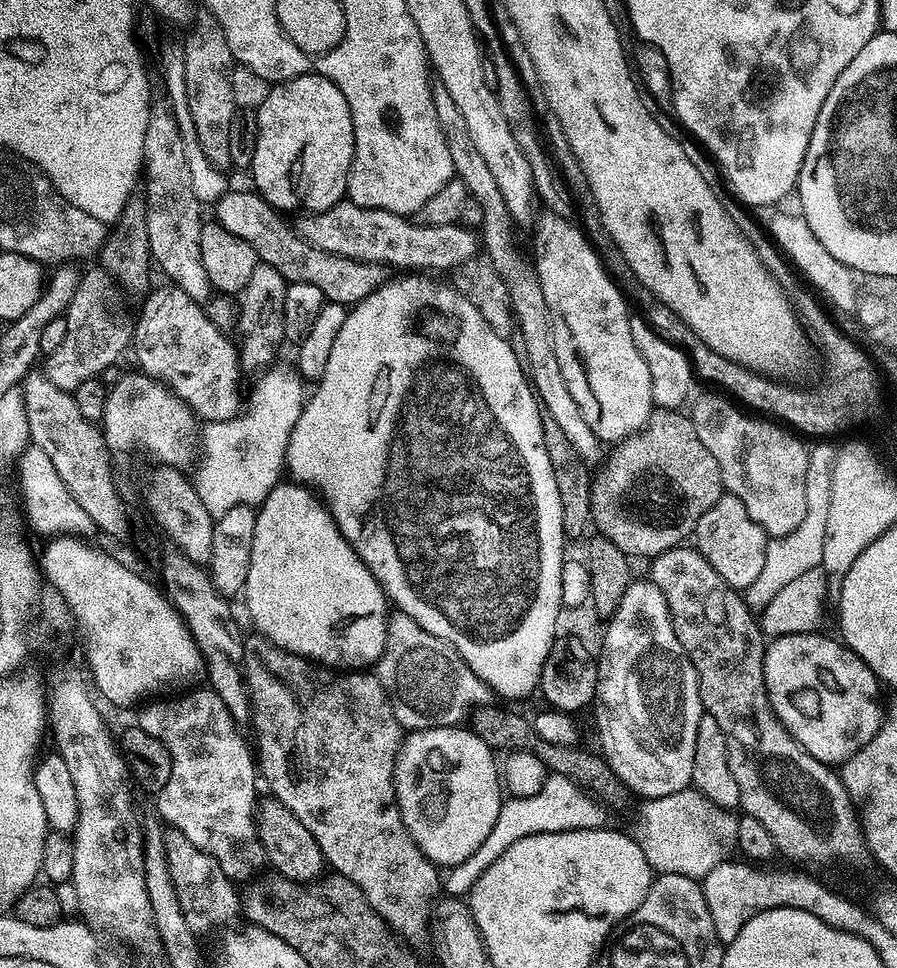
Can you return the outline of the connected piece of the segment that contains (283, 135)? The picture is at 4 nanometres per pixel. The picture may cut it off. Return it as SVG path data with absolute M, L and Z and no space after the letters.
M309 74L295 76L292 80L273 83L264 96L260 108L255 109L258 122L258 142L254 146L254 162L250 175L255 191L265 202L277 210L304 208L305 213L321 212L345 199L348 191L348 175L354 158L354 122L350 118L350 106L325 76Z

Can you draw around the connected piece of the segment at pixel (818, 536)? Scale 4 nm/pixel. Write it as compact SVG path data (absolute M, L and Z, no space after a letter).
M818 442L809 449L805 475L806 516L786 535L773 537L767 546L766 563L762 566L758 578L750 582L748 588L743 589L744 601L759 614L770 601L786 586L791 579L798 578L810 569L821 565L822 551L825 546L827 511L830 510L830 474L835 456L835 447L828 442Z

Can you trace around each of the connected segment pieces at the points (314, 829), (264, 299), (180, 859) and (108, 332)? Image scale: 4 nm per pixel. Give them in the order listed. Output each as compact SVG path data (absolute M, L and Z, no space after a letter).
M252 634L249 640L245 639L243 641L243 656L242 679L248 694L252 728L256 731L254 756L258 761L258 772L262 777L263 783L265 780L268 783L269 790L272 791L269 793L275 799L280 800L282 806L290 809L294 814L294 818L298 818L298 822L302 822L302 826L306 826L306 830L310 830L310 834L314 834L314 838L324 855L327 867L335 875L344 876L350 882L354 882L354 886L358 886L358 890L362 890L366 902L370 902L370 906L388 923L388 927L405 944L413 949L420 950L420 947L428 940L428 927L432 924L432 907L436 904L436 895L439 897L442 892L442 876L438 871L437 865L428 860L426 854L422 854L422 850L414 842L414 838L410 838L410 834L402 822L400 811L396 805L394 766L400 753L402 729L396 717L396 711L393 710L392 704L388 700L386 690L380 685L380 679L368 670L337 670L317 664L316 661L308 660L305 656L290 654L286 650L274 646L274 642L270 642L266 637L259 634Z
M257 262L254 274L250 274L250 282L246 282L244 289L238 293L238 320L240 316L240 332L243 336L238 340L238 351L240 363L245 369L267 369L276 356L276 347L282 342L285 343L284 303L288 286L289 281L274 266Z
M169 827L163 833L164 853L170 870L170 878L174 882L174 890L178 894L178 906L182 906L182 914L193 932L203 934L207 928L228 920L240 912L240 897L235 888L233 877L227 876L222 866L208 852L203 852L186 834Z
M95 266L81 275L78 290L74 290L74 298L70 298L70 306L64 313L66 318L66 339L58 350L47 353L42 364L45 376L62 390L73 393L82 382L103 377L104 371L123 354L129 351L130 341L134 331L133 325L119 324L112 313L115 306L115 296L118 295L114 281L103 267Z

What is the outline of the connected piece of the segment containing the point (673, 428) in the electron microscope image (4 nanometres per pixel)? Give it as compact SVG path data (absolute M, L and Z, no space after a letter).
M656 408L651 418L644 423L633 436L627 436L625 440L619 441L615 445L616 448L604 460L604 465L600 468L600 473L591 477L592 505L591 505L591 523L595 526L595 531L606 537L610 542L614 542L614 546L618 546L618 550L622 550L630 558L636 556L645 556L651 558L662 554L671 548L679 548L685 543L684 540L695 533L698 522L702 518L702 514L706 514L706 510L710 510L710 506L714 506L714 502L718 502L720 496L725 495L726 489L722 482L722 470L718 470L718 462L714 462L714 454L710 454L710 450L706 450L706 446L702 446L702 438L698 438L698 430L694 430L694 422L691 415L685 414L683 411L673 410L671 408Z

